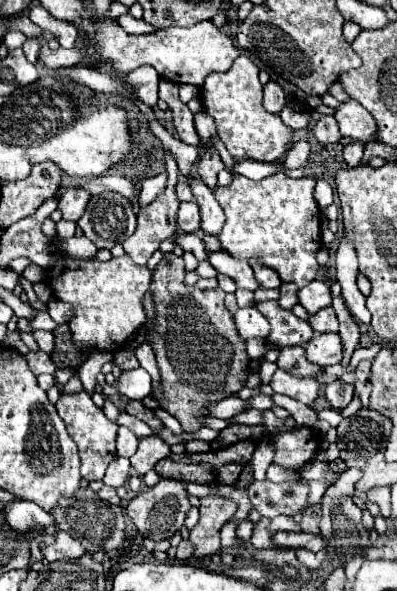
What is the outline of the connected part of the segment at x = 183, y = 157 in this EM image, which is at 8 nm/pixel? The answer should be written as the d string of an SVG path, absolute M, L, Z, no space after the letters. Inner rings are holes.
M132 98L132 100L138 104L138 108L140 108L140 110L146 114L146 118L150 120L150 130L156 134L156 138L160 138L162 146L174 154L180 172L182 172L184 176L190 176L192 162L198 158L198 148L196 148L196 146L190 146L190 144L184 144L182 140L176 140L174 136L170 136L170 132L154 118L154 114L150 112L150 108L144 108L142 102L136 100L136 98Z

